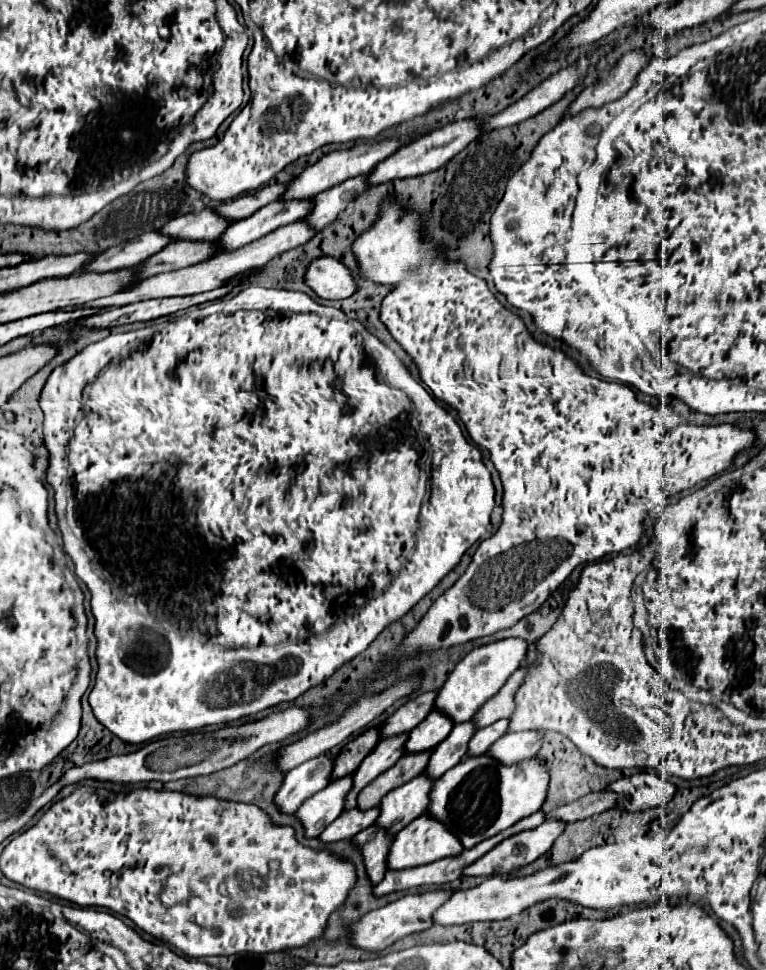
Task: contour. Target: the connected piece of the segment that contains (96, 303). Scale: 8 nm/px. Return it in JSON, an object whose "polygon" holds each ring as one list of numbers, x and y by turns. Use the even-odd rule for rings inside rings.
{"polygon":[[294,222,294,224,288,224,288,226,282,226,278,230,274,230,272,234,266,234,264,238,260,240,254,240,238,250,232,250,232,252,224,252,224,254,218,254,214,258,208,258,206,262,200,262,200,264,194,264,194,266,188,266,188,268,180,268,180,270,174,270,174,272,166,272,166,274,158,274,158,276,152,276,128,290,122,290,118,292,116,296,104,296,100,300,92,300,92,304,80,304,76,308,116,308,116,306,126,306,126,304,134,304,134,302,140,302,140,300,150,300,150,298,168,298,168,296,192,296,192,294,200,294,200,292,210,292,210,290,216,290,216,288,222,288,224,284,228,284,232,278,244,274,244,272,250,272,250,270,256,270,256,268,262,268,266,262,270,262,274,256,290,250,290,248,296,248,304,242,308,242,316,232,306,224,306,222]]}

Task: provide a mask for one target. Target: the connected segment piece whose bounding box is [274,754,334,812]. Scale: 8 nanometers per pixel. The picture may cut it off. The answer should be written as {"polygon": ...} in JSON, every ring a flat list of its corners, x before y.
{"polygon":[[316,756,292,772,286,772,284,782,274,798,282,812,296,812,304,800,326,788,332,780,332,756]]}

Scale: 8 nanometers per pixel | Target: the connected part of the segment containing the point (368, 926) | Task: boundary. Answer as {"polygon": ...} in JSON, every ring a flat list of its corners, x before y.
{"polygon":[[428,890,422,894,406,894,406,896,398,898,396,902,386,904,384,908,372,910,366,916,362,916,362,920,352,924,352,928,350,928,352,944,358,948,366,948,366,950,384,950,392,942,396,942,412,932,426,930,432,926,432,912,436,912,436,908,440,908,440,904,444,904,444,900,448,900,448,896,452,896,452,890]]}

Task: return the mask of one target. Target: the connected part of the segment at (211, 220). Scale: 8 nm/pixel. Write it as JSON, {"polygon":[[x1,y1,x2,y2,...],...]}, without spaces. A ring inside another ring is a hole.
{"polygon":[[214,210,190,212,170,220,160,232,164,236,172,236,172,240,216,240,230,222,218,216]]}

